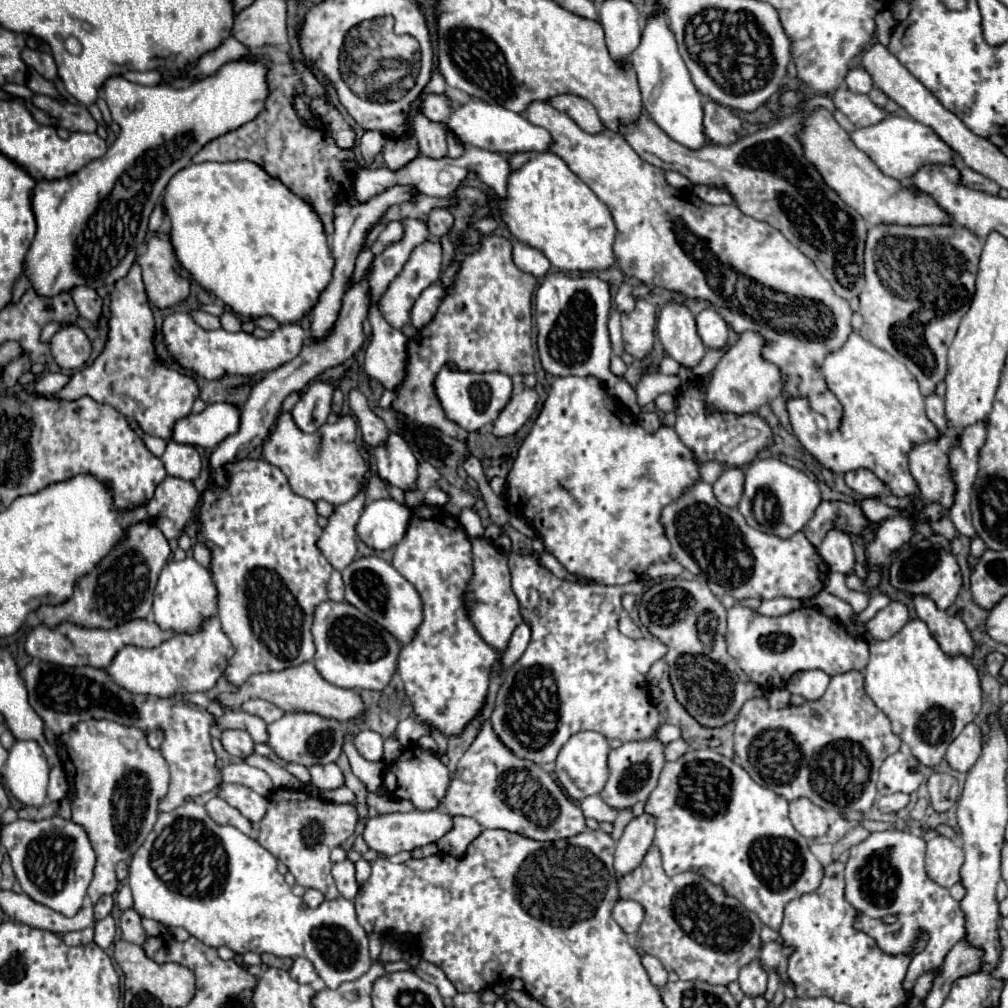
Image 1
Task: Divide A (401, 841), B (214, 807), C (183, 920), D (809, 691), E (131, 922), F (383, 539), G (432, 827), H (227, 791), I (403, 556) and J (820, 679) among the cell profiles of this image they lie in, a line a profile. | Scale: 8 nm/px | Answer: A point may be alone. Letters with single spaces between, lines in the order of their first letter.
A G
B
C
D J
E
F
H
I

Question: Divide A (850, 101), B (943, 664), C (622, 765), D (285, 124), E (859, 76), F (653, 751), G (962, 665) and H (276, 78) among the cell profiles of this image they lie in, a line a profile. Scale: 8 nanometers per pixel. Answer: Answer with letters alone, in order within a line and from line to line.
A
B G
C F
D H
E

